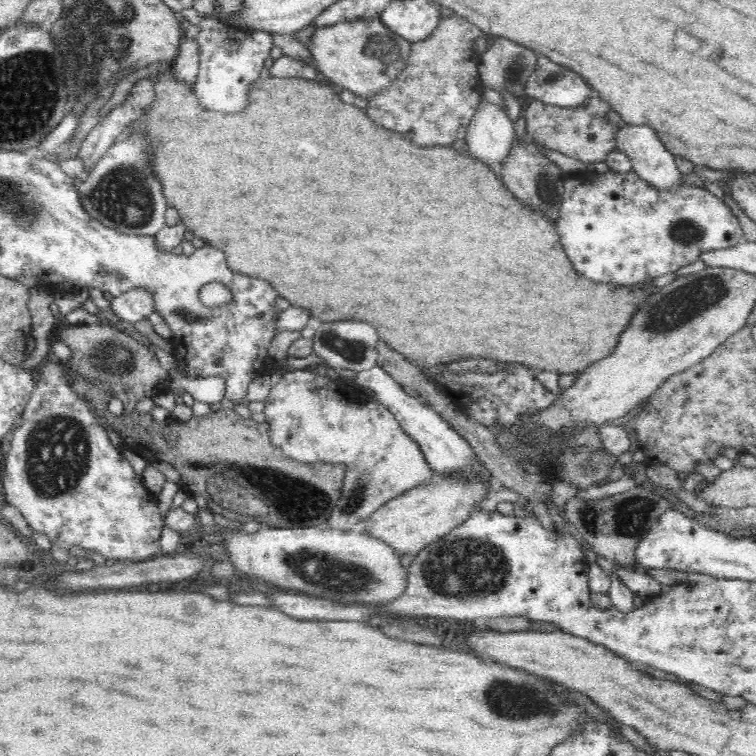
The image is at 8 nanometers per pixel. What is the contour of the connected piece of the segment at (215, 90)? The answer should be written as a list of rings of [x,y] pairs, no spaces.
[[[202,18],[201,32],[196,37],[201,47],[201,65],[196,82],[202,105],[218,112],[238,112],[246,106],[248,86],[265,75],[264,60],[270,56],[272,38],[266,32],[242,32],[218,18]]]

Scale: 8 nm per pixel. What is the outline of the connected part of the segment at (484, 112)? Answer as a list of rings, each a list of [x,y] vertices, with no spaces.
[[[482,102],[472,122],[468,125],[464,138],[466,145],[464,152],[472,161],[486,165],[492,172],[499,175],[502,165],[509,160],[515,148],[516,135],[514,133],[514,124],[504,114],[504,111],[490,102]]]

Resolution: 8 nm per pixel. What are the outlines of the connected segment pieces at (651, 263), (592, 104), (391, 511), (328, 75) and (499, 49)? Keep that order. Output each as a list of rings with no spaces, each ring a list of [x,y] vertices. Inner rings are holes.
[[[611,170],[601,174],[592,172],[580,180],[564,179],[563,185],[564,202],[561,202],[559,218],[554,223],[555,229],[575,271],[596,284],[641,284],[696,262],[701,250],[728,248],[744,240],[742,226],[732,213],[731,206],[714,197],[707,189],[682,184],[676,192],[668,194],[650,186],[633,170],[626,173]]]
[[[596,95],[590,98],[588,106],[578,110],[568,110],[534,100],[526,106],[523,113],[526,134],[530,139],[534,138],[543,148],[556,150],[584,164],[604,162],[608,154],[616,148],[615,132],[618,127],[604,120],[604,113],[610,110],[611,106]]]
[[[483,464],[469,479],[462,473],[443,475],[434,471],[428,483],[424,481],[404,491],[404,494],[384,504],[372,518],[366,520],[367,535],[386,541],[398,549],[396,553],[400,553],[401,557],[418,554],[425,546],[452,533],[481,510],[481,503],[496,487],[495,481],[490,482],[490,476],[491,473]]]
[[[364,19],[361,21],[343,21],[332,26],[318,28],[312,39],[311,57],[316,59],[316,68],[322,72],[322,80],[339,86],[358,99],[372,100],[383,91],[388,91],[410,65],[413,44],[389,30],[382,19]]]
[[[494,38],[494,42],[487,46],[487,50],[480,56],[477,72],[480,73],[481,87],[485,92],[496,91],[500,95],[510,94],[517,101],[527,96],[527,85],[536,72],[539,55],[530,48],[526,48],[508,38]]]

